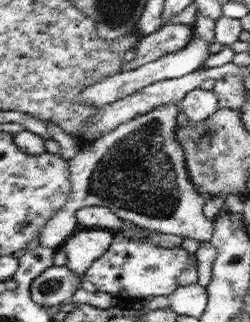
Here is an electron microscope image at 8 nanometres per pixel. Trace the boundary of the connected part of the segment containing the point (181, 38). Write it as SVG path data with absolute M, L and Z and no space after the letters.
M166 23L162 26L160 31L157 31L154 35L149 35L148 37L141 38L138 43L138 46L135 48L136 56L131 61L123 60L118 67L118 72L123 71L132 71L138 69L141 65L156 61L156 59L161 58L162 56L180 51L184 49L192 38L196 35L194 25L183 25L178 23Z

